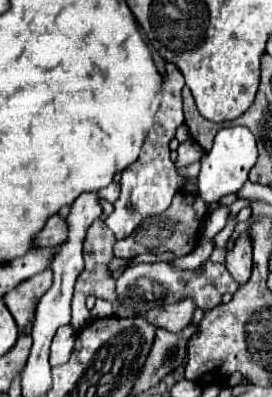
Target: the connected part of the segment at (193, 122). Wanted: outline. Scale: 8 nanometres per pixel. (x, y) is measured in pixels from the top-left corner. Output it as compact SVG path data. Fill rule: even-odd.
M188 88L182 90L182 96L184 96L184 116L186 116L186 126L190 130L190 136L202 146L202 150L208 152L210 150L210 144L212 144L212 140L216 136L216 132L222 126L226 126L226 124L214 124L210 120L202 118Z

